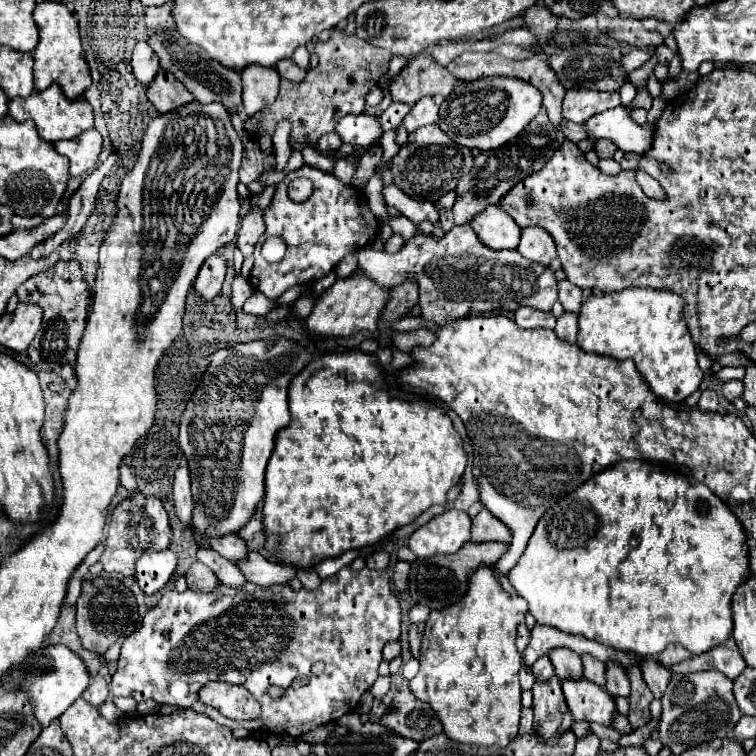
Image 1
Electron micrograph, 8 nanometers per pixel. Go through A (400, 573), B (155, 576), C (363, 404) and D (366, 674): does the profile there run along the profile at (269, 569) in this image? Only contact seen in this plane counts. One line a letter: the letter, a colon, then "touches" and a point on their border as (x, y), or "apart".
A: apart
B: apart
C: touches (290, 565)
D: touches (273, 584)

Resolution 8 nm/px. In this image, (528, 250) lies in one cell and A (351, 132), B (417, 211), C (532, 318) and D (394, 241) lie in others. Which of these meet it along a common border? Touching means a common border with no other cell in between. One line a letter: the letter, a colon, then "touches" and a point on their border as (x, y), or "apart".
A: apart
B: touches (531, 260)
C: apart
D: apart

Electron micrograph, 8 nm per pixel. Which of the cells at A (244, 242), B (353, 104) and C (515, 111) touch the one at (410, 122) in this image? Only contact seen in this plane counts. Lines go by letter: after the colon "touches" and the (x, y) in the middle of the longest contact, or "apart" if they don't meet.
A: apart
B: apart
C: touches (438, 115)

